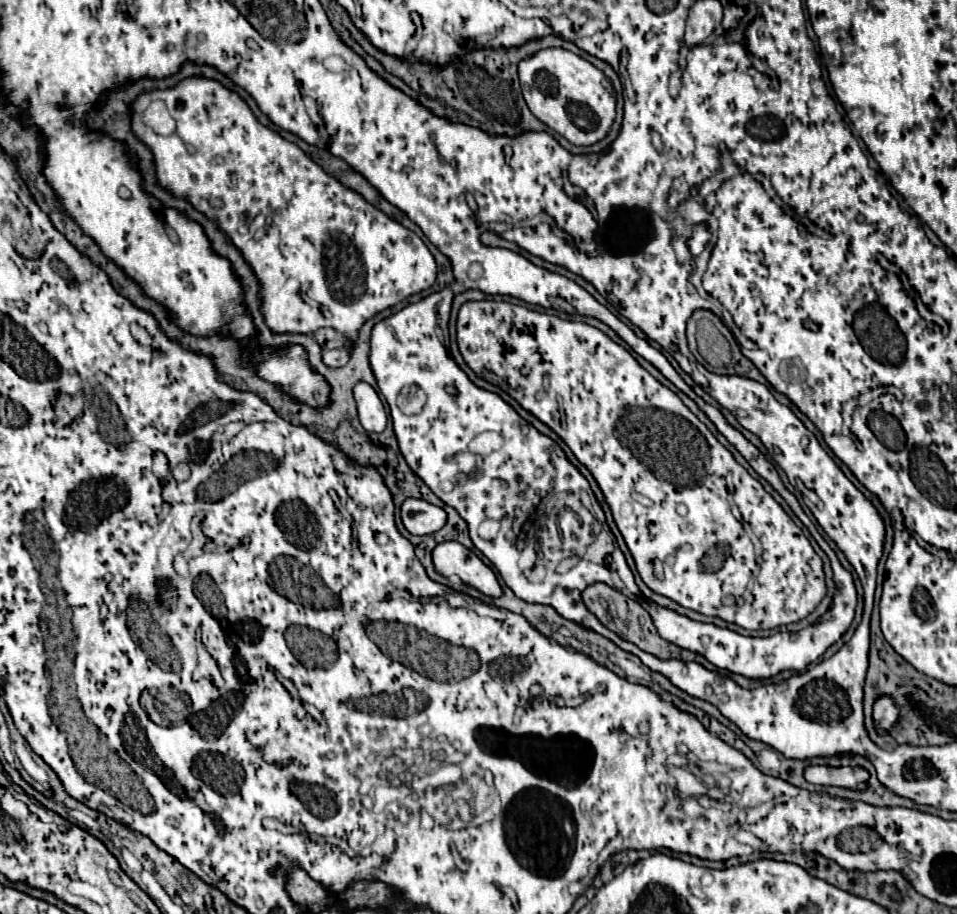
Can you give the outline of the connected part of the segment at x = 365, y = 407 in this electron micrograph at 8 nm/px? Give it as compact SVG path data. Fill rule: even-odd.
M357 383L353 391L355 391L355 399L357 399L359 419L361 419L361 425L365 427L365 431L381 433L387 425L387 414L379 395L367 383Z

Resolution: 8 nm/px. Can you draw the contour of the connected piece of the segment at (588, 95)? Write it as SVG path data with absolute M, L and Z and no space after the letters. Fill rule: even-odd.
M547 47L519 61L521 91L531 113L573 145L591 145L603 139L615 119L615 95L603 71L579 55Z

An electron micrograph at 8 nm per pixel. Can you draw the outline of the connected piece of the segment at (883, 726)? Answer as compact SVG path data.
M879 695L873 703L873 723L879 735L887 735L893 731L899 721L899 709L891 695Z

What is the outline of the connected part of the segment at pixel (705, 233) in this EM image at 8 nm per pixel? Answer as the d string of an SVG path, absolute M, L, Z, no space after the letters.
M697 225L697 227L693 228L693 233L694 235L692 235L692 237L687 241L687 246L690 253L693 256L697 256L706 248L711 235L706 225Z

